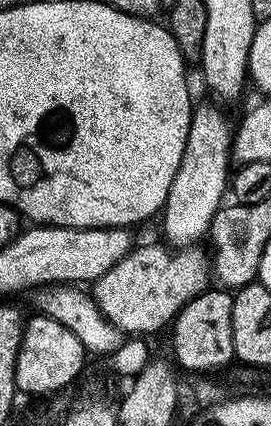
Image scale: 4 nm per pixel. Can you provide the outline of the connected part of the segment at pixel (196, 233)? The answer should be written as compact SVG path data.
M198 105L193 111L180 166L161 210L163 232L173 243L170 245L177 248L194 245L208 235L210 224L223 204L221 198L227 194L229 188L231 149L232 133L226 120L219 116L215 107Z

